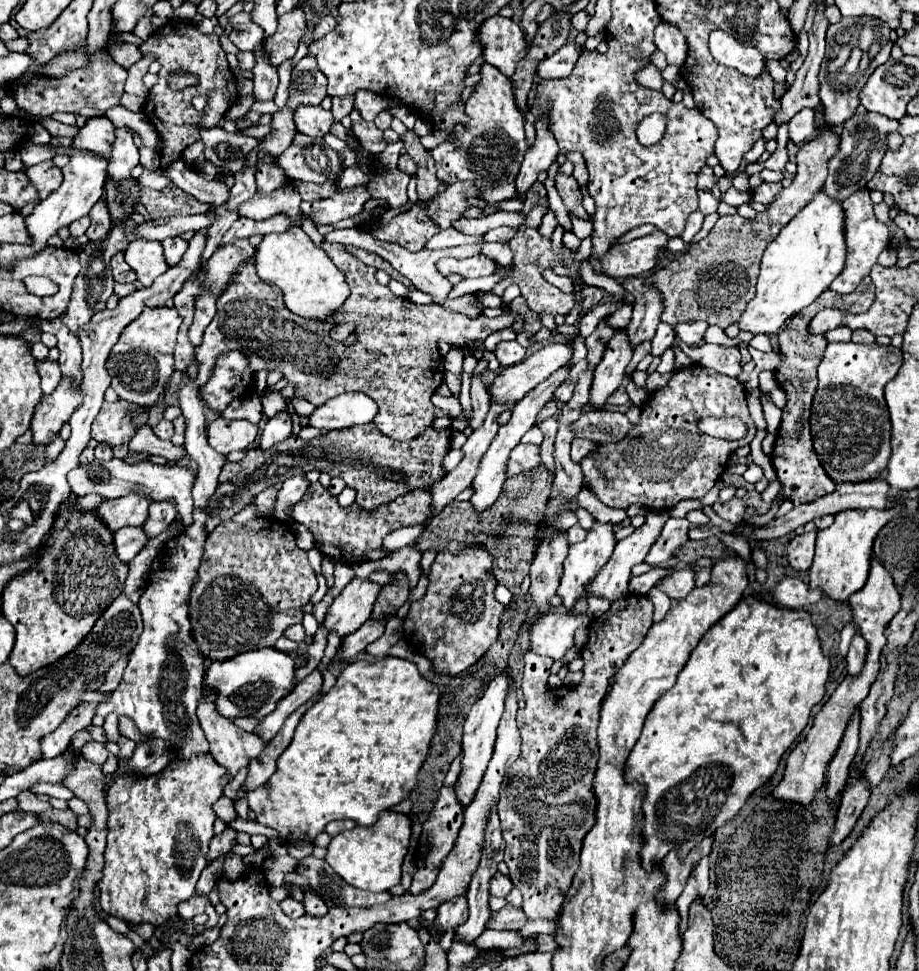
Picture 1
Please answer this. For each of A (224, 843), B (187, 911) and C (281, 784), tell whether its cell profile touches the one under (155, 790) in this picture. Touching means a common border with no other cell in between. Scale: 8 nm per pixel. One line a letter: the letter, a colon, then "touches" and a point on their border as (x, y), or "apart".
A: touches (208, 850)
B: touches (181, 901)
C: apart

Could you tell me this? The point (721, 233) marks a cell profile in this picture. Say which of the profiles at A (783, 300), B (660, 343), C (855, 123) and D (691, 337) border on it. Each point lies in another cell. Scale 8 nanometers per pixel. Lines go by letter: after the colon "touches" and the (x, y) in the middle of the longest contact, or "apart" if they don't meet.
A: touches (766, 247)
B: touches (667, 323)
C: touches (829, 161)
D: touches (693, 321)

